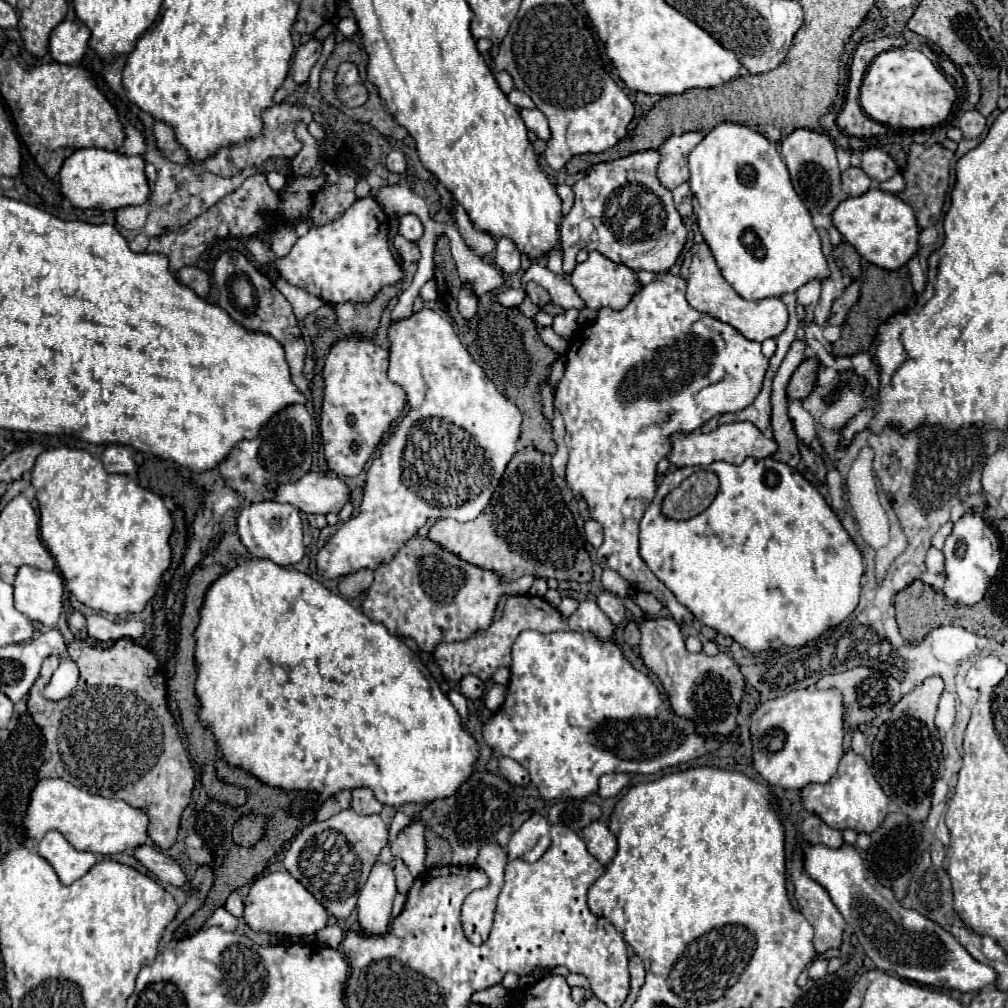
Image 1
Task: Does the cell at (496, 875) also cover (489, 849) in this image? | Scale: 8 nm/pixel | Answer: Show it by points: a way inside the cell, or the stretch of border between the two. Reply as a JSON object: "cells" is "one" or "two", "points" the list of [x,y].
{"cells":"one","points":[[495,862]]}

